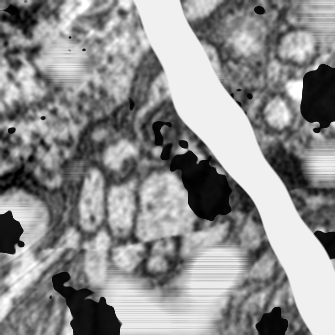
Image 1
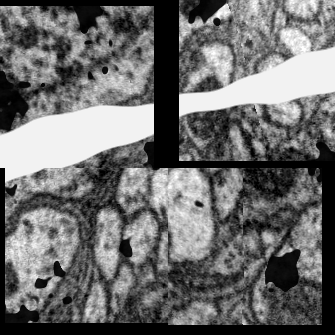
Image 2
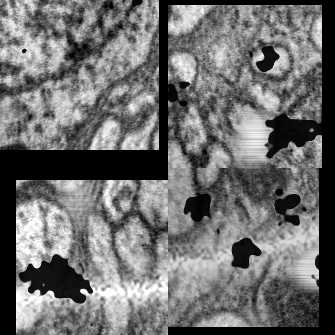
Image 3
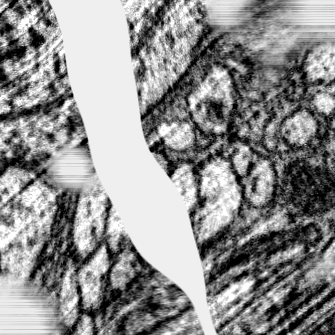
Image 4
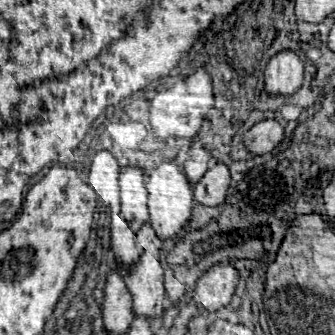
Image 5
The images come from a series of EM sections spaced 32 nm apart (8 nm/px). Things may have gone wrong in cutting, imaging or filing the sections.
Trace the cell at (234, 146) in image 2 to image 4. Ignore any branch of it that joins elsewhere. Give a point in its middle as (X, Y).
(240, 151)

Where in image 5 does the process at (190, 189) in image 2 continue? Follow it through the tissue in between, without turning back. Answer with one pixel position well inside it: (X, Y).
(170, 190)

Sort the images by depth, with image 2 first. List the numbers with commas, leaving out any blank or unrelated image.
2, 3, 1, 4, 5

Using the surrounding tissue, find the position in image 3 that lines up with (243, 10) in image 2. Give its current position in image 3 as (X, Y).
(209, 56)

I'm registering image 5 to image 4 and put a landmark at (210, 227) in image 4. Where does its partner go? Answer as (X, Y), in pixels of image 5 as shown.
(170, 221)

